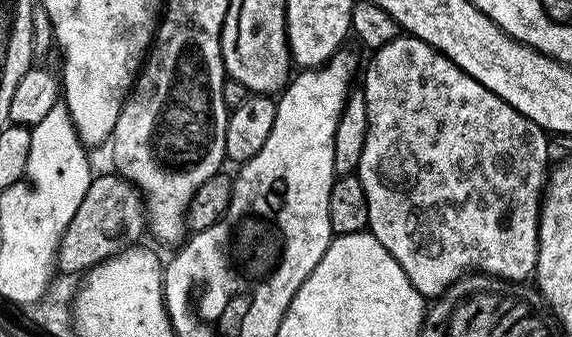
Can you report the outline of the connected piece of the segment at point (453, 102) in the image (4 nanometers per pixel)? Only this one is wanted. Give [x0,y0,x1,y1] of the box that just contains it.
[358,34,550,300]

